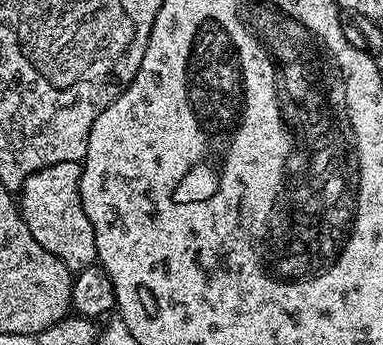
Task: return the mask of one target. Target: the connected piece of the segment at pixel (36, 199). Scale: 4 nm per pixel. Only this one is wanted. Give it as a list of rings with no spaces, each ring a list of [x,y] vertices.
[[[55,162],[55,166],[47,166],[27,178],[27,182],[19,189],[19,207],[21,217],[27,222],[27,230],[31,230],[31,238],[43,246],[55,258],[59,258],[68,266],[70,272],[76,274],[84,268],[92,268],[97,264],[97,247],[95,246],[95,230],[91,230],[91,222],[83,210],[81,201],[81,164],[78,162]]]

